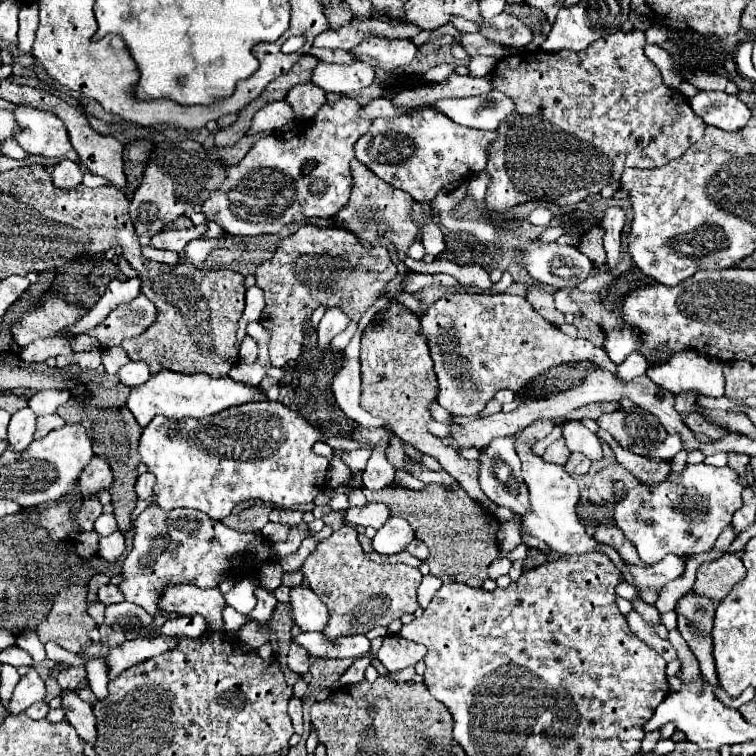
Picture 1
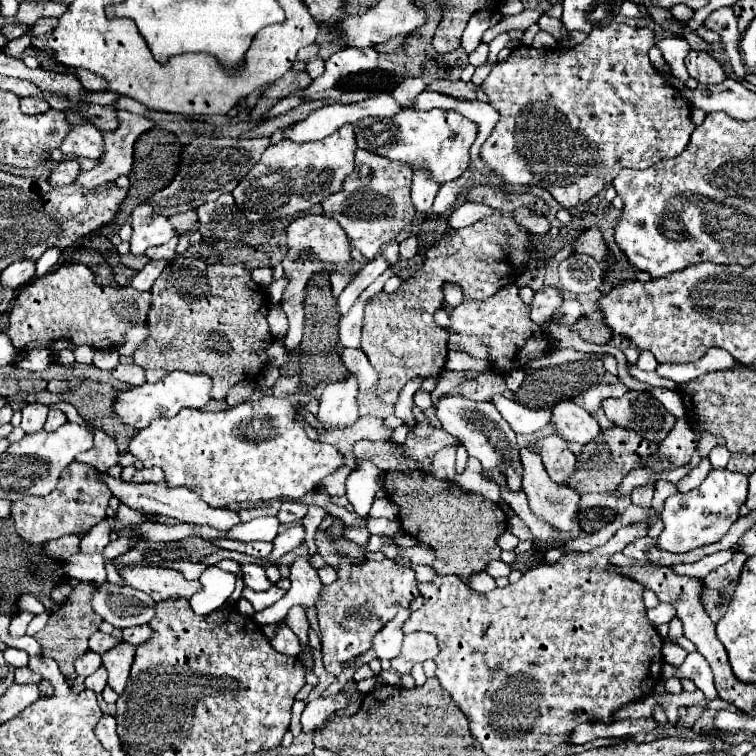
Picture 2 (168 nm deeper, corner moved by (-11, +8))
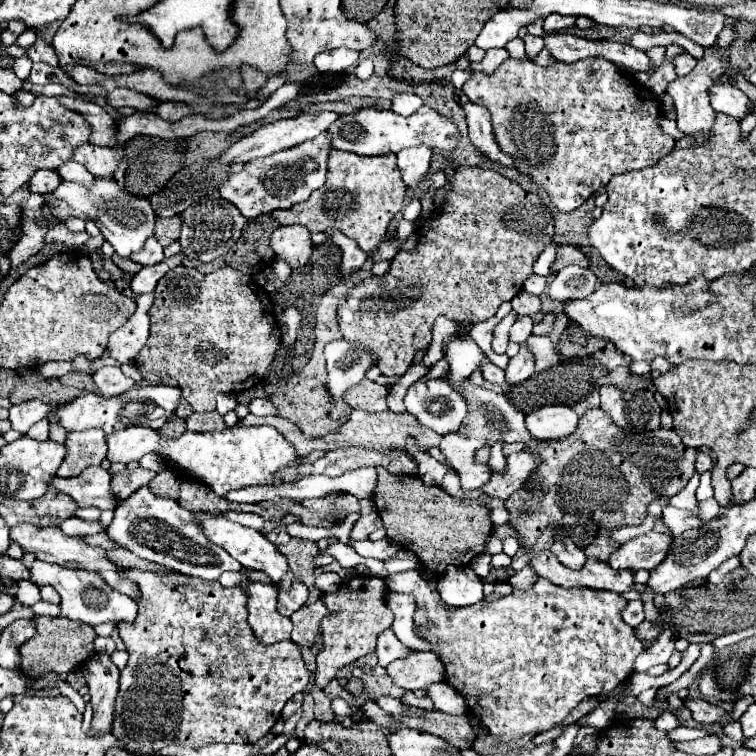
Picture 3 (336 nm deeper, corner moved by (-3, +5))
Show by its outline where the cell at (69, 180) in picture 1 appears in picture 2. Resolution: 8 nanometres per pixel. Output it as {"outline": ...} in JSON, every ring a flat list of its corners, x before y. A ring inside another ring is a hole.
{"outline":[[64,160,52,170,48,182,50,186,68,186,76,180,78,174,80,174,80,164,76,160]]}

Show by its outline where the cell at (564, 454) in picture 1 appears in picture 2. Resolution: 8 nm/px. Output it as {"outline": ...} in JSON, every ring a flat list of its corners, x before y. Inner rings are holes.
{"outline":[[556,434,536,442,534,450,540,454,542,464,554,482,566,480,576,464,576,456,568,450,568,442]]}

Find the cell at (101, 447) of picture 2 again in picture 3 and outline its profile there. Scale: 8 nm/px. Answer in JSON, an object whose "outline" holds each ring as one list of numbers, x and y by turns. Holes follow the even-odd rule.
{"outline":[[98,429,72,431,66,439,68,455,64,457,58,477,76,477,90,465,100,465,106,457,106,435]]}

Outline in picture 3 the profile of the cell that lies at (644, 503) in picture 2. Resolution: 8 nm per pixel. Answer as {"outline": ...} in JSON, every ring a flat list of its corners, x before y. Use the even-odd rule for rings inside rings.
{"outline":[[420,571,392,573,386,577,386,585,392,591,414,595,416,607,426,611,430,623,420,627,420,637,438,653,446,669,446,683,464,697,468,715,474,715,480,727,500,743,546,733,560,725,582,699,612,693,632,677,634,659,644,651,634,627,622,619,628,601,614,591,566,589,540,577,530,589,514,589,510,595,492,599,490,603,482,599,476,605,456,609,442,603,440,593,430,587,430,581]]}

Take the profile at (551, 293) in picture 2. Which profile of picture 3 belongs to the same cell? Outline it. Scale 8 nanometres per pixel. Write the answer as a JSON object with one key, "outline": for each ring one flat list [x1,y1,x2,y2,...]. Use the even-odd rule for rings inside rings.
{"outline":[[518,317,516,319,516,323,512,325,512,329,510,329,510,341,514,341,514,343,524,343,526,339,528,339,528,335,532,333,532,327,534,327,534,321,532,321,532,317]]}

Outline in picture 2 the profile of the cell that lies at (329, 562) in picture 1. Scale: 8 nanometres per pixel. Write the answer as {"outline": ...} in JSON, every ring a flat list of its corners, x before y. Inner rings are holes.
{"outline":[[360,560,360,564,344,562,338,570,338,580,322,588,320,602,316,604,324,668,332,676,338,676,348,660,372,648,374,634,398,614,398,606,408,608,416,596,418,588,414,570,398,568,394,560]]}

